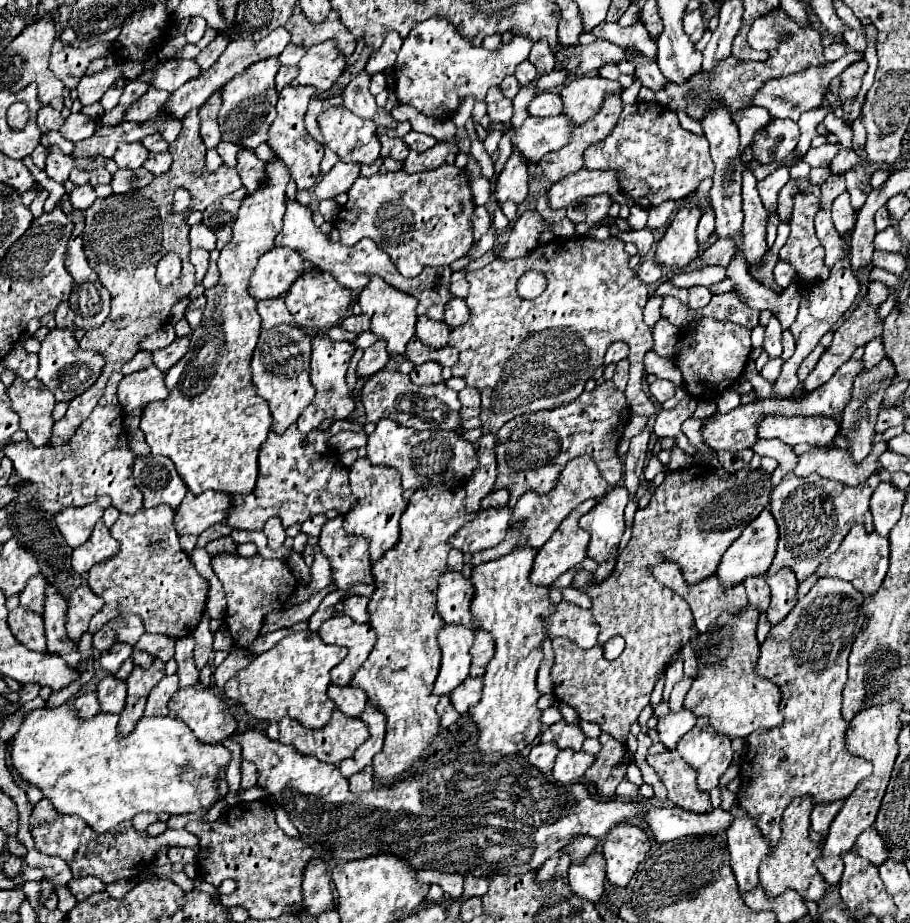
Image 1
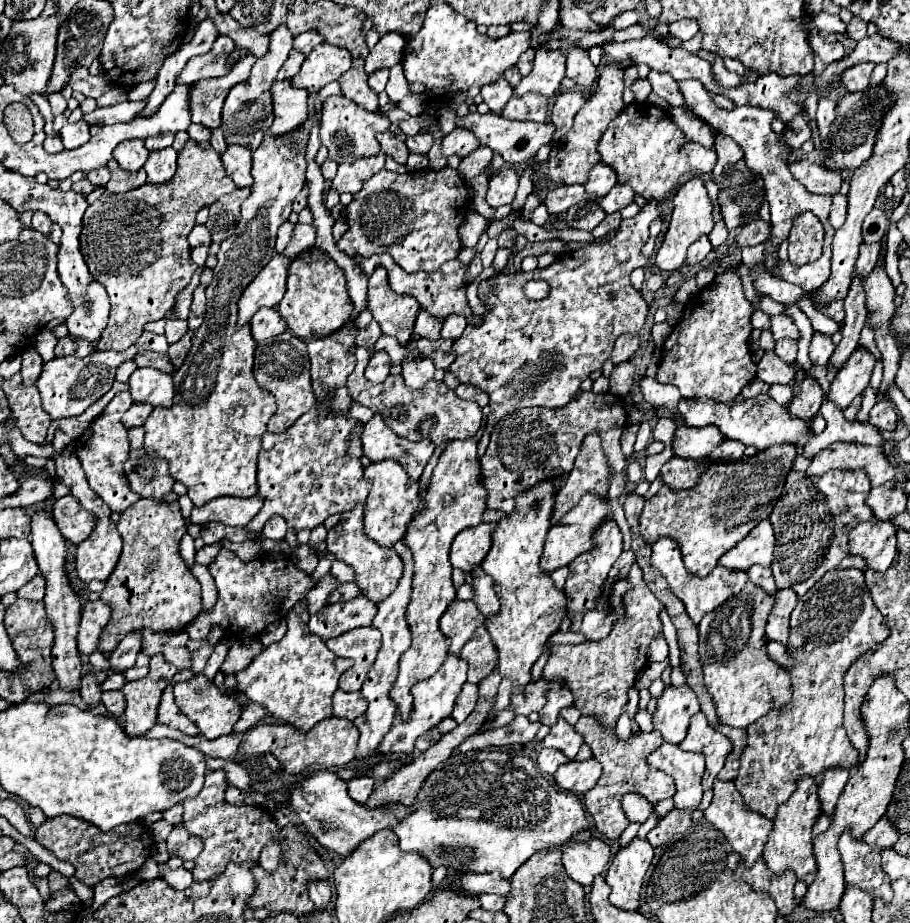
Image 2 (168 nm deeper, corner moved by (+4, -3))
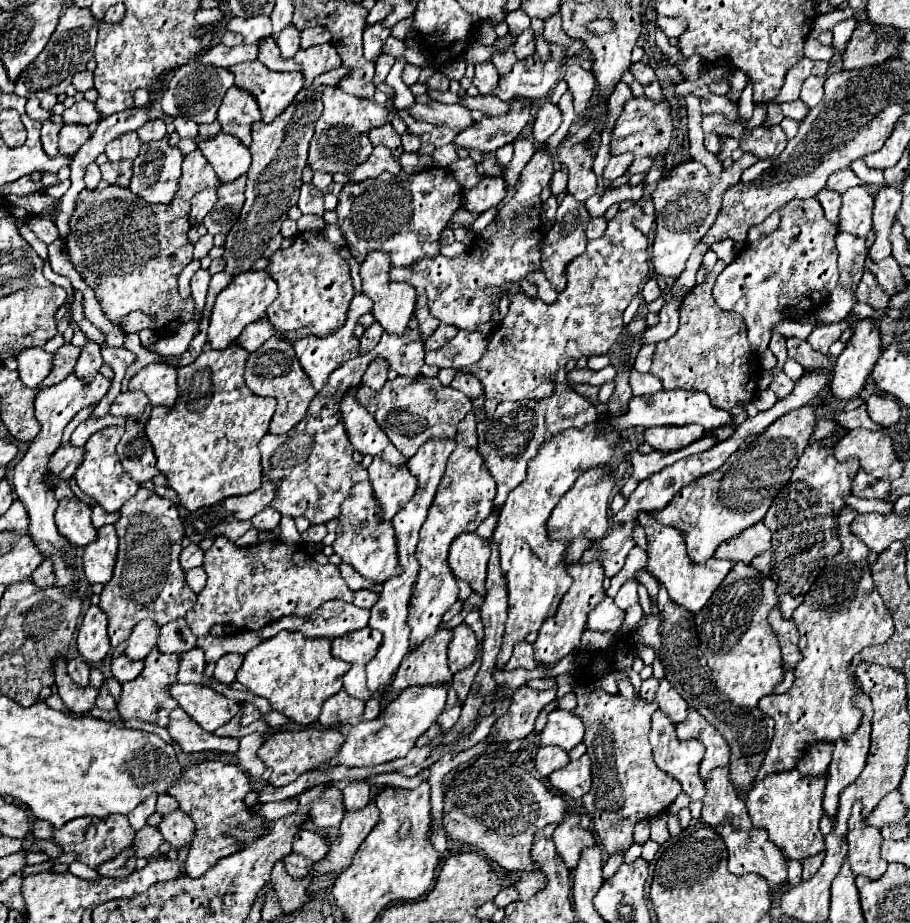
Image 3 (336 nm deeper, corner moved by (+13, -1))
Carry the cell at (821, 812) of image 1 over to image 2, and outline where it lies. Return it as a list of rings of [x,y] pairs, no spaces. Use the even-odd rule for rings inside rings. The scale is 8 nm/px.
[[[834,768],[834,772],[822,772],[822,776],[816,778],[820,790],[820,802],[822,802],[822,812],[832,814],[836,808],[836,800],[842,794],[842,788],[846,786],[848,772],[846,768]]]

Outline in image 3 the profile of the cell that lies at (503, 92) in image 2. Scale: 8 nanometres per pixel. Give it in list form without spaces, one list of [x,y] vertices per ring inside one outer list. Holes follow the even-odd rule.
[[[491,60],[475,66],[473,84],[479,88],[479,94],[493,94],[497,90],[497,82],[499,82],[499,74],[491,64]]]

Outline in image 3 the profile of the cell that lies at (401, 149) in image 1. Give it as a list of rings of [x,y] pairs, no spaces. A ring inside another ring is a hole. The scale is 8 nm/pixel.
[[[389,122],[383,124],[383,126],[379,126],[379,128],[373,128],[373,130],[369,132],[371,144],[373,144],[373,146],[389,146],[395,158],[401,156],[401,140],[399,140],[399,138],[401,138],[401,136],[393,130],[393,126],[391,126]]]

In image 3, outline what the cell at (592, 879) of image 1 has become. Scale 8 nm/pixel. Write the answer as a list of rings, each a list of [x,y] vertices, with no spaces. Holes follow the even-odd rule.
[[[567,814],[565,822],[561,822],[555,828],[553,840],[555,840],[555,846],[557,846],[557,854],[563,858],[565,866],[569,870],[577,868],[577,862],[581,858],[583,848],[595,846],[593,832],[579,828],[579,816],[577,814]]]

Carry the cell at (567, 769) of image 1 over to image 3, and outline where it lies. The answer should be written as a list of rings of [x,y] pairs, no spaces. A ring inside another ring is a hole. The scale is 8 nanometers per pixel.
[[[583,754],[583,758],[569,762],[565,768],[555,770],[549,774],[549,782],[553,788],[561,790],[563,794],[571,798],[581,798],[591,788],[591,762],[589,756]]]

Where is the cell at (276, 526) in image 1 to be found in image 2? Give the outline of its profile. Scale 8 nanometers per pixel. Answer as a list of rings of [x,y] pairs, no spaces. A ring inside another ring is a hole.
[[[272,516],[272,518],[264,524],[262,534],[264,534],[266,538],[270,538],[270,540],[284,540],[286,530],[288,530],[288,526],[286,526],[284,518],[282,518],[282,516]]]

